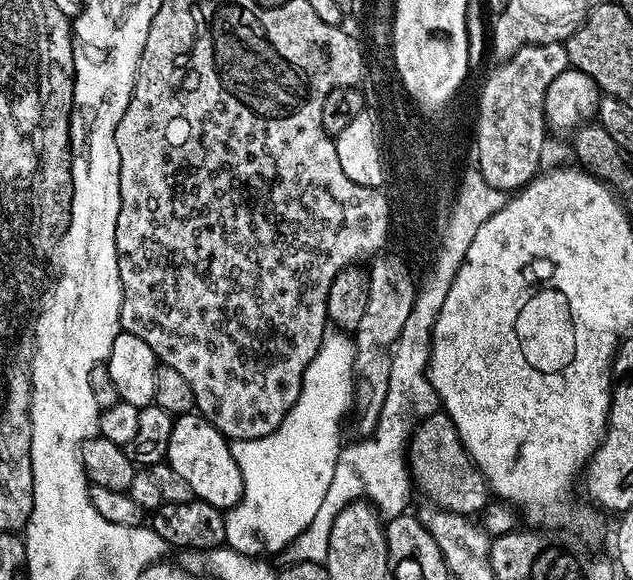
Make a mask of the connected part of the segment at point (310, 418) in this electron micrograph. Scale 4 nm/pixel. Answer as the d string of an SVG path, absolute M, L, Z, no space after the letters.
M315 356L304 371L303 386L300 388L300 397L296 399L295 406L288 411L287 417L271 434L264 435L263 438L239 439L229 443L231 456L235 460L235 464L239 466L239 472L243 475L243 490L240 501L233 508L226 509L224 513L224 543L231 549L235 549L237 553L244 556L254 558L265 558L272 556L275 552L286 551L295 538L299 536L311 524L316 513L319 511L320 503L323 502L327 489L331 486L331 481L335 474L335 463L338 461L338 455L343 447L343 439L341 440L341 428L345 420L345 416L352 411L354 407L356 377L355 377L355 359L352 356Z

